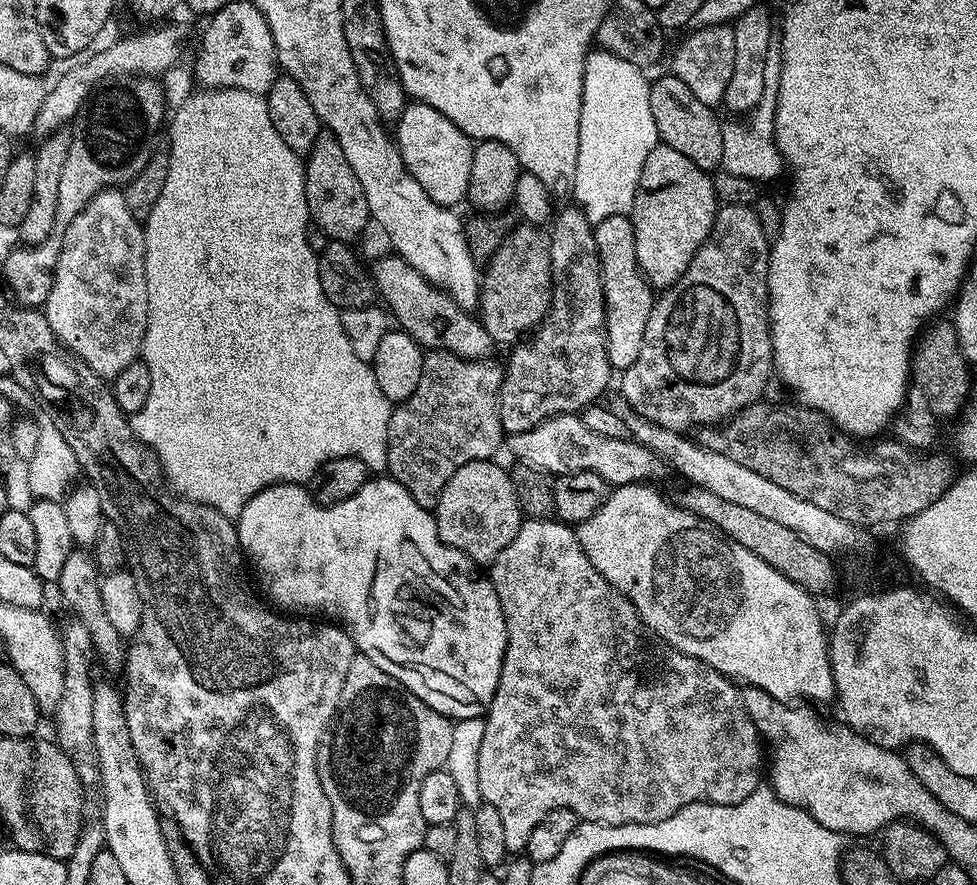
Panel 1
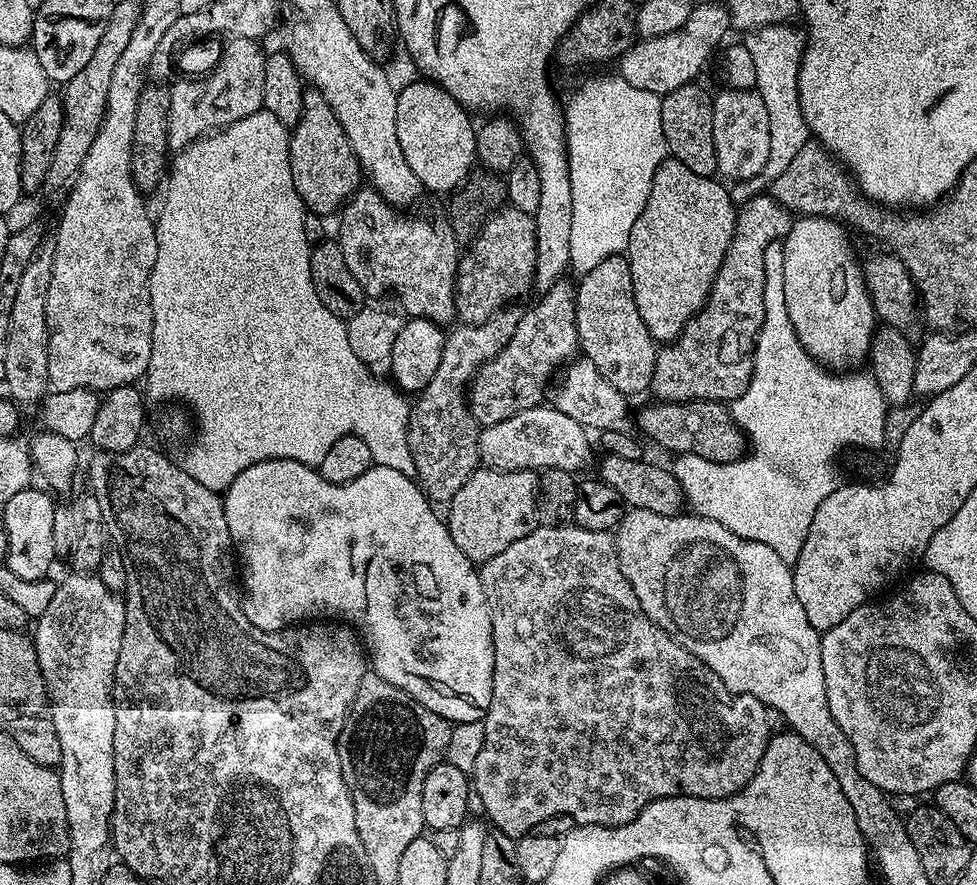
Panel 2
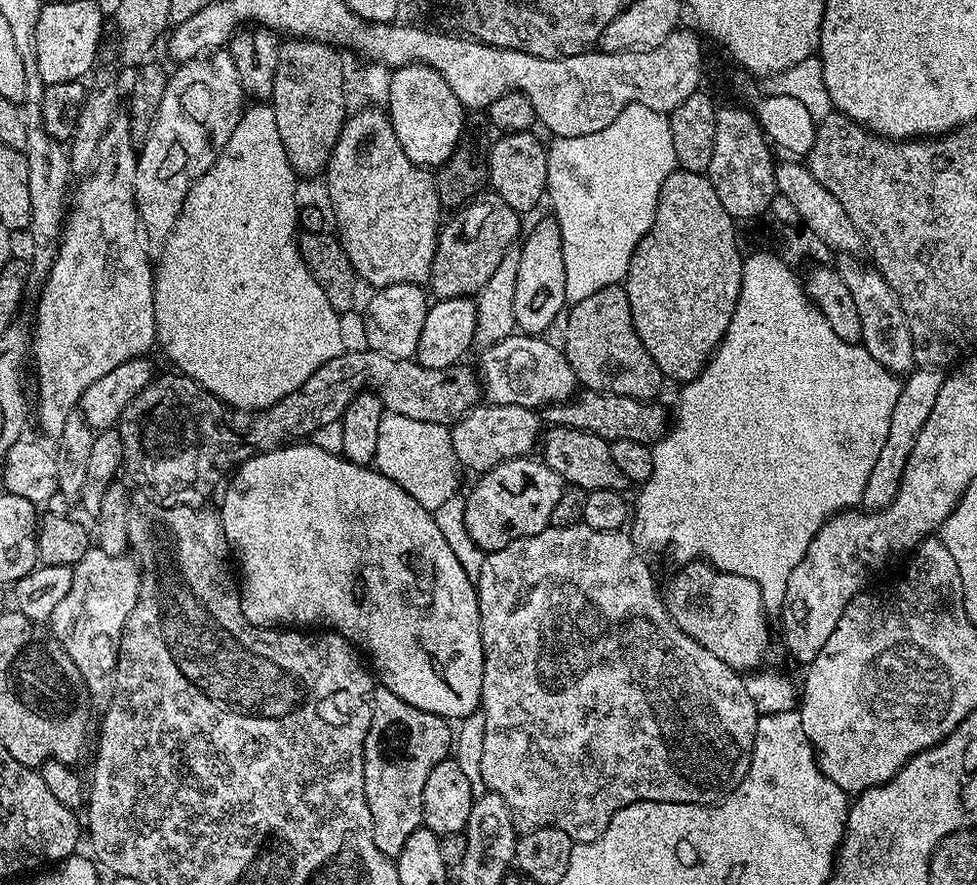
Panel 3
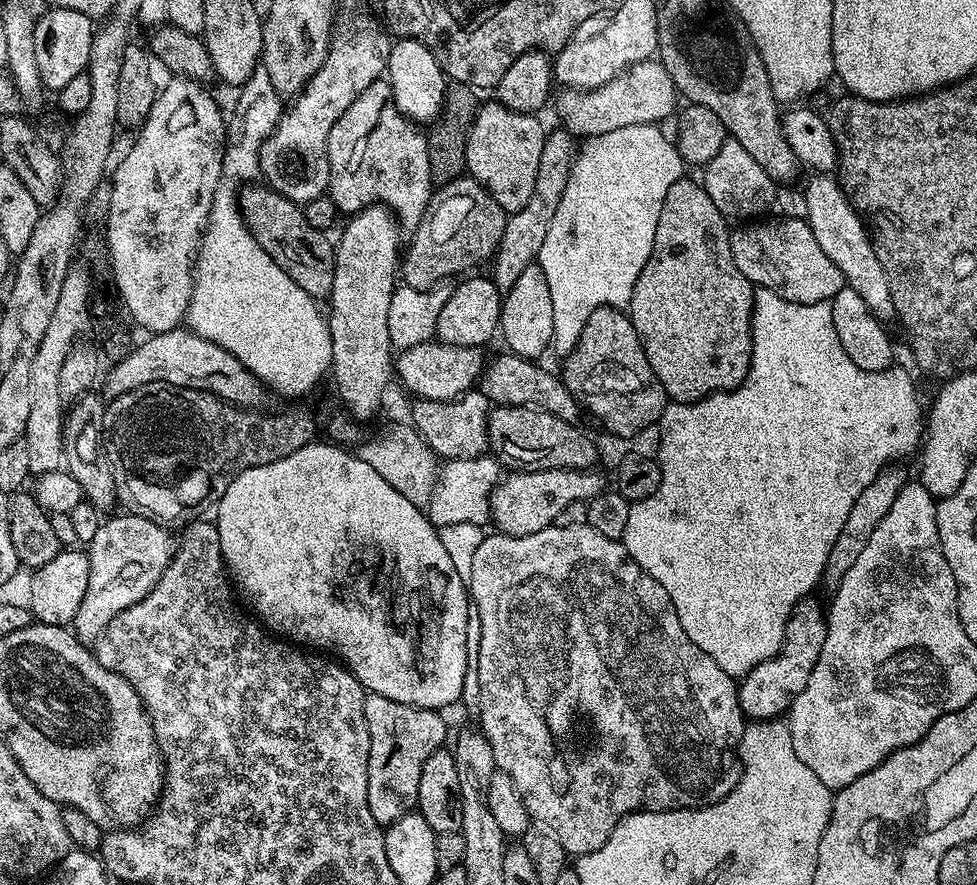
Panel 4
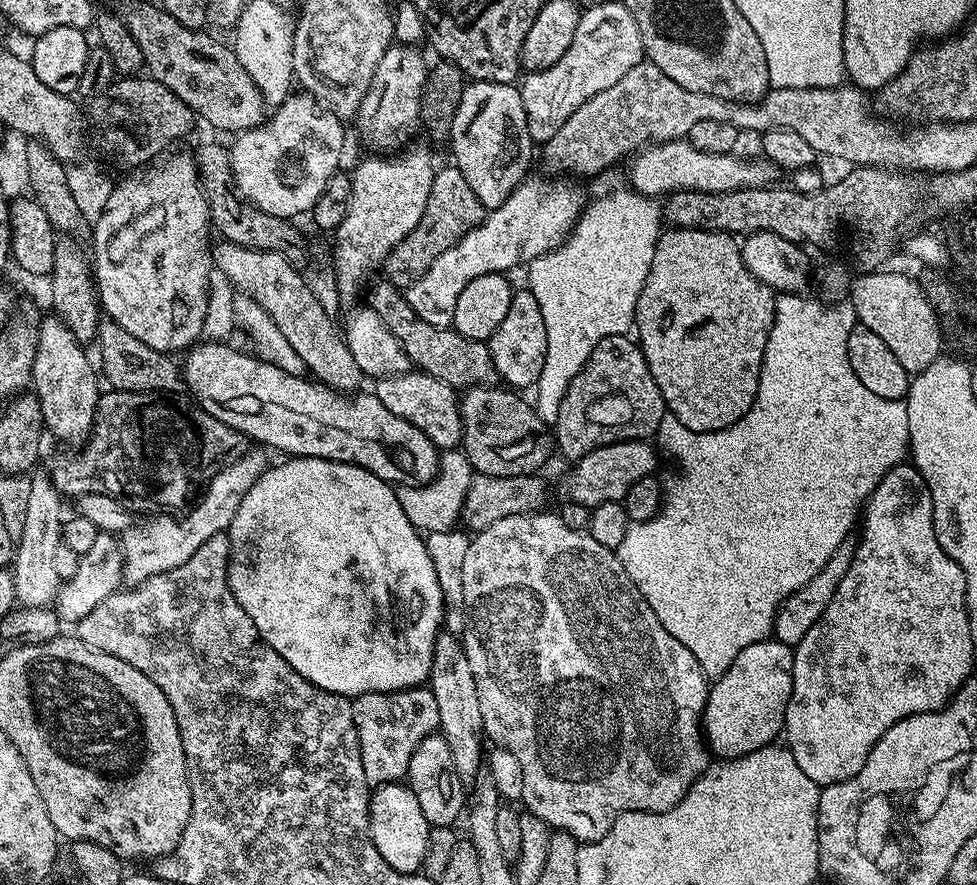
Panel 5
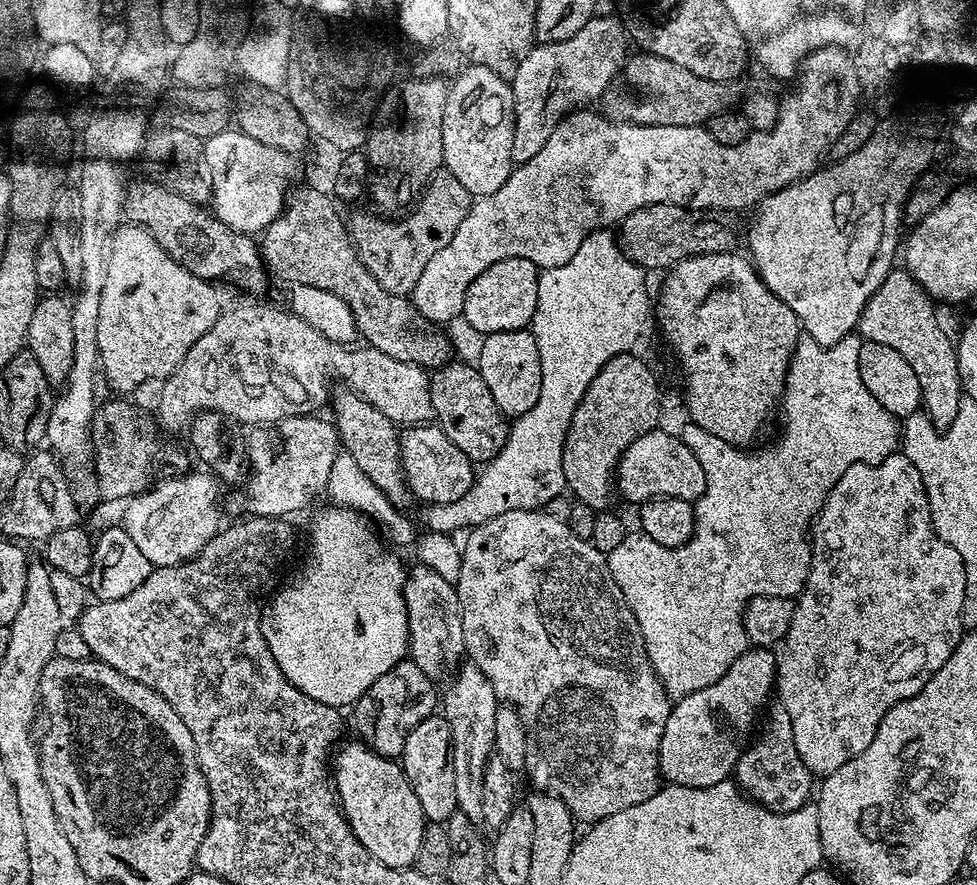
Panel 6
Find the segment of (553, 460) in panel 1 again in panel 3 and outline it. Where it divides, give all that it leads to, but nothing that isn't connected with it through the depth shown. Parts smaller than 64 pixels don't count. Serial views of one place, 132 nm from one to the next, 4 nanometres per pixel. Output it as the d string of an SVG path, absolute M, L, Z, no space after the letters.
M513 404L477 406L451 425L454 454L465 469L473 468L476 474L486 473L504 460L519 460L527 457L531 453L528 451L535 444L537 447L541 439L540 424L542 425L541 417L531 408Z

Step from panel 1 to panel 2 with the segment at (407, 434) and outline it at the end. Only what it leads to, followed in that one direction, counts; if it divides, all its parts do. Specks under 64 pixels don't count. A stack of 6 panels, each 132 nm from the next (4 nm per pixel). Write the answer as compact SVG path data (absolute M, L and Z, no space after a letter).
M498 310L481 324L461 323L460 328L453 327L453 332L449 331L444 337L438 371L411 405L408 438L416 459L414 476L425 496L433 502L451 501L452 496L462 490L462 482L466 482L480 464L481 425L472 417L466 393L476 371L487 360L495 358L506 342L514 338L521 313L508 311L512 310Z

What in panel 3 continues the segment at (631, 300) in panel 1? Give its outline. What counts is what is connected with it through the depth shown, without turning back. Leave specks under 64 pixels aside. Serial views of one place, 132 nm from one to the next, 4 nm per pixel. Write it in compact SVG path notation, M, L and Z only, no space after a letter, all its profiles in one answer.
M611 284L590 294L590 298L582 298L582 302L567 309L563 324L564 357L585 389L645 402L659 397L656 395L660 392L660 383L665 383L666 377L658 370L654 358L650 358L642 338L638 338L634 330L630 302L623 286Z

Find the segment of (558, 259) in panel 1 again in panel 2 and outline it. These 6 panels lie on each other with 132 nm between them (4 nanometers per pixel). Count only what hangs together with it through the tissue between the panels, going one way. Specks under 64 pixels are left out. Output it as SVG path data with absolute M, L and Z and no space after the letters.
M561 278L540 301L521 315L514 330L514 338L492 360L476 371L468 385L468 408L481 426L502 422L522 410L530 410L541 403L544 387L556 367L567 365L577 355L580 339L576 325L576 293L567 279Z

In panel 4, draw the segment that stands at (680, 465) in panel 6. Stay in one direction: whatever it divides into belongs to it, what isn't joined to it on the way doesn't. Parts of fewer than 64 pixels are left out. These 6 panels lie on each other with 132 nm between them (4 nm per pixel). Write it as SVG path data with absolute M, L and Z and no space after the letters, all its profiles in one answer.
M542 468L539 470L512 470L512 472L503 477L500 480L499 484L496 485L496 488L492 492L492 496L489 498L489 510L491 512L491 523L494 525L497 524L499 531L506 536L525 536L526 534L538 534L538 530L546 530L547 528L553 527L558 518L558 514L562 514L562 510L566 510L566 506L570 506L570 502L587 502L592 500L600 492L605 491L606 484L602 477L596 473L596 470L569 470L567 468Z

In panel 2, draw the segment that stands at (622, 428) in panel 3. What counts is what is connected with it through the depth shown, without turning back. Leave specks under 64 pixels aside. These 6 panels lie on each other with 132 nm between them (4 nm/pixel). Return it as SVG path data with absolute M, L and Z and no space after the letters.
M691 400L690 402L678 402L677 404L665 404L663 402L651 402L640 413L635 413L634 424L639 435L645 441L653 440L661 444L671 454L681 456L701 456L712 460L715 464L725 464L731 460L739 460L746 452L746 437L743 431L732 421L731 411L719 400Z

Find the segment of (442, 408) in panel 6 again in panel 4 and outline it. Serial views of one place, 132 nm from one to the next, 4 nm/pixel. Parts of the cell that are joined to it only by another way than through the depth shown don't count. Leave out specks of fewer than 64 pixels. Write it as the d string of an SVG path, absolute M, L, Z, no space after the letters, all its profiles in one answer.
M499 406L493 407L488 414L488 442L489 445L493 449L497 448L500 452L505 452L506 455L509 456L510 459L513 460L513 465L523 466L528 470L539 470L542 468L567 468L569 470L588 470L593 467L592 464L596 460L596 444L591 440L590 437L587 436L586 433L583 432L580 428L575 428L577 425L573 423L571 420L563 420L562 418L558 418L554 414L550 414L549 412L539 412L536 408L502 408Z

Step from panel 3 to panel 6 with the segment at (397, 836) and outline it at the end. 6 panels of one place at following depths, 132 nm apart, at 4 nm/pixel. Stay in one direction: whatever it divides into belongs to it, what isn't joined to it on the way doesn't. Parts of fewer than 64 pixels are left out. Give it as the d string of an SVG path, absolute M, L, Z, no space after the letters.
M411 658L400 660L386 674L382 674L382 678L378 678L378 682L374 682L374 686L370 686L370 690L366 690L366 694L362 694L362 698L356 701L354 711L360 719L360 732L363 743L372 748L379 756L389 758L399 758L404 753L406 746L406 738L410 738L410 730L414 730L414 726L418 726L418 722L422 722L427 716L433 715L438 708L438 688L434 685L433 677L427 676L422 670L422 666L418 666Z

